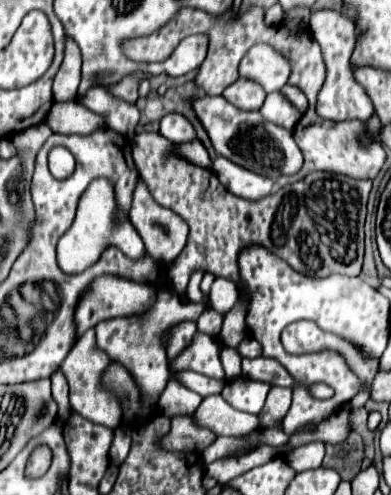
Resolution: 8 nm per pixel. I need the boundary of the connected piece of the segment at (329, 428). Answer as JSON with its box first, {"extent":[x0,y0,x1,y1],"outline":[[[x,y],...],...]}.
{"extent":[288,409,352,451],"outline":[[[342,409],[340,413],[334,413],[334,417],[316,425],[316,429],[298,431],[296,435],[290,437],[288,445],[290,451],[302,447],[306,443],[314,443],[314,441],[320,441],[320,443],[326,443],[326,445],[338,445],[338,443],[344,443],[348,439],[350,431],[352,431],[352,427],[350,427],[348,411]]]}

